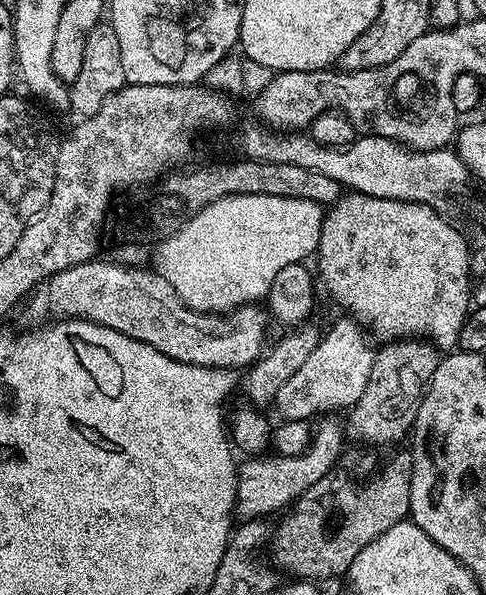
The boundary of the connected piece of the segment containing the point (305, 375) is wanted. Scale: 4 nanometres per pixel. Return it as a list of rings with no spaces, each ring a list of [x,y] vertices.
[[[342,318],[330,329],[321,333],[319,342],[304,358],[304,363],[280,390],[272,401],[278,407],[279,417],[283,421],[313,421],[323,414],[338,414],[338,411],[353,408],[360,394],[364,394],[364,386],[368,386],[368,378],[372,375],[372,362],[375,349],[370,348],[372,340],[361,324],[353,318]]]

